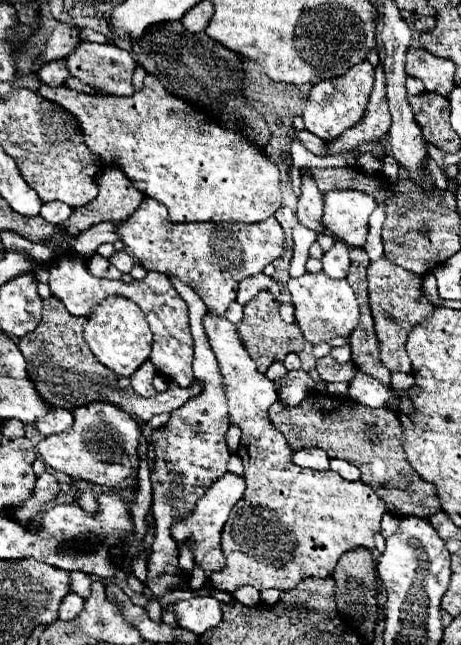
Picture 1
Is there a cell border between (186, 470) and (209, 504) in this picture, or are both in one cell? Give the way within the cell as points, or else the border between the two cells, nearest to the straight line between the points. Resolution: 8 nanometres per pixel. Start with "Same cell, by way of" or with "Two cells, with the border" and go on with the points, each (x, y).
Two cells, with the border (179, 550), (171, 534), (172, 523), (175, 523), (176, 519), (184, 518), (192, 513), (198, 499), (203, 497), (204, 493), (227, 472)

